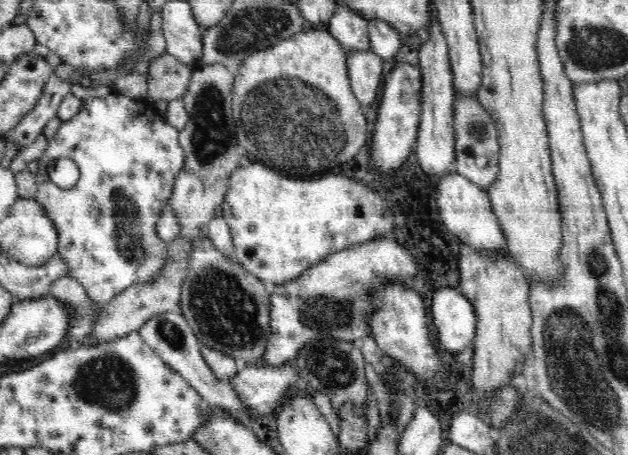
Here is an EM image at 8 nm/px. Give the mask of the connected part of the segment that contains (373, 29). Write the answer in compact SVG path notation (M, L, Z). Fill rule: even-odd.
M368 21L370 48L383 61L393 60L401 49L399 33L383 21Z

